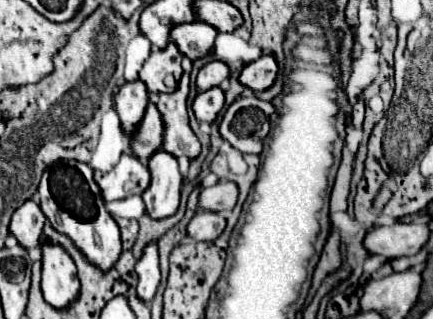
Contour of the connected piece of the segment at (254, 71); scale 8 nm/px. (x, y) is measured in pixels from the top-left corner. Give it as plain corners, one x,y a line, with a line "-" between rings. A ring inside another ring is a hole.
261,55
257,61
243,67
239,81
253,91
263,91
275,83
277,71
279,71
279,65
277,65
275,57
273,55

